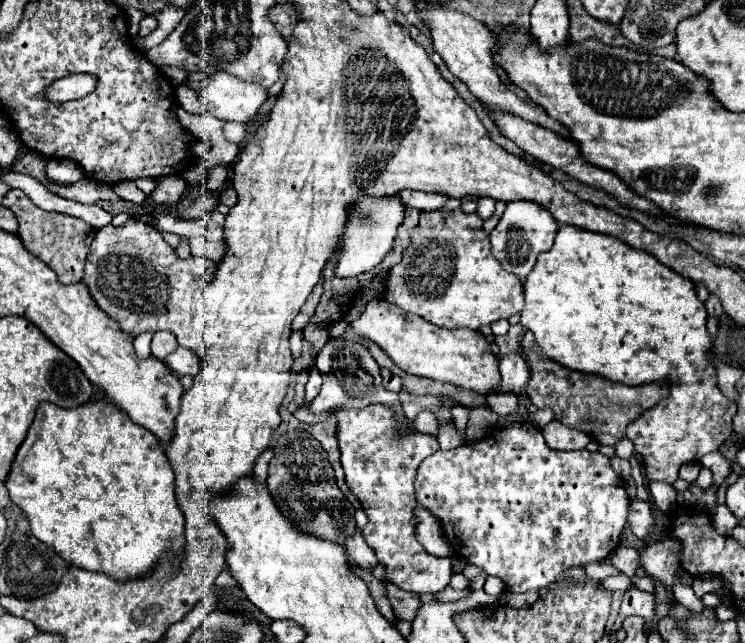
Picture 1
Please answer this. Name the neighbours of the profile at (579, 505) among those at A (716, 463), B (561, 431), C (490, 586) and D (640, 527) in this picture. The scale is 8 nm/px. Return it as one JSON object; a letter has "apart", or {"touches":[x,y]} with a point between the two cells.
{"A":"apart","B":{"touches":[557,449]},"C":{"touches":[498,579]},"D":{"touches":[628,511]}}

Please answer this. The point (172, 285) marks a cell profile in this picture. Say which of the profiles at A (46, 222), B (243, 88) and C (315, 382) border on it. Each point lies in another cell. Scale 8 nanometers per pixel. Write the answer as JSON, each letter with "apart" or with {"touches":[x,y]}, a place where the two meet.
{"A":{"touches":[87,254]},"B":"apart","C":"apart"}

